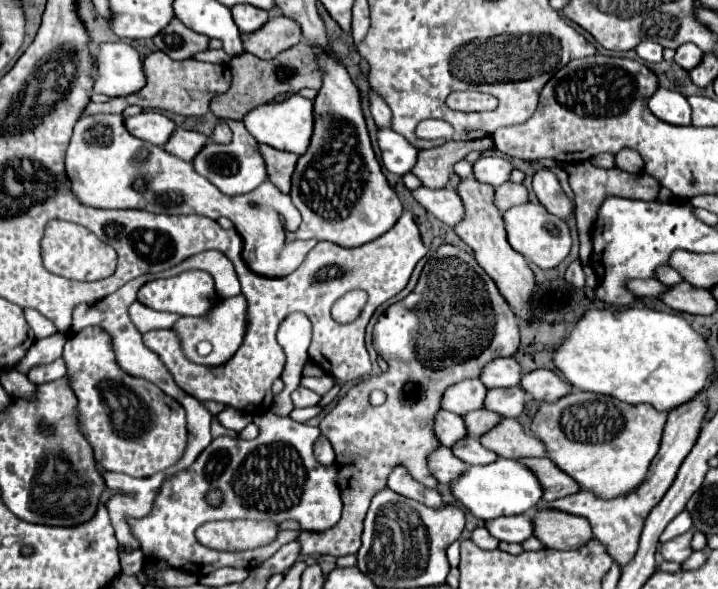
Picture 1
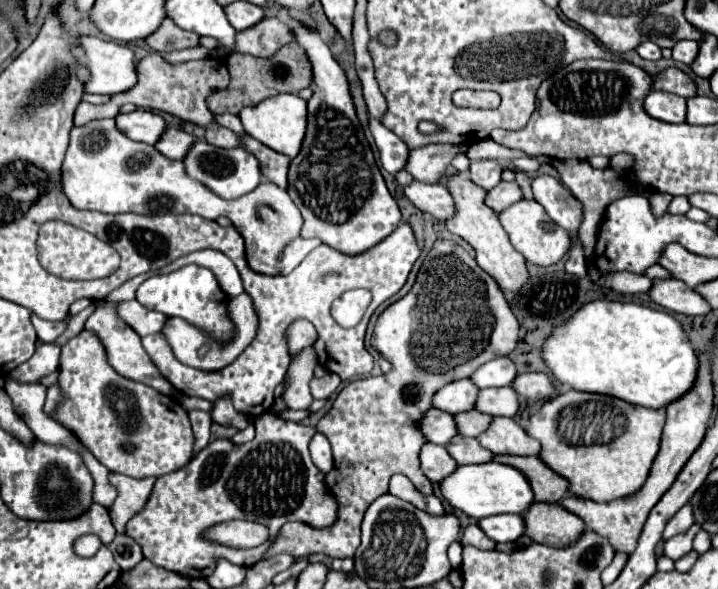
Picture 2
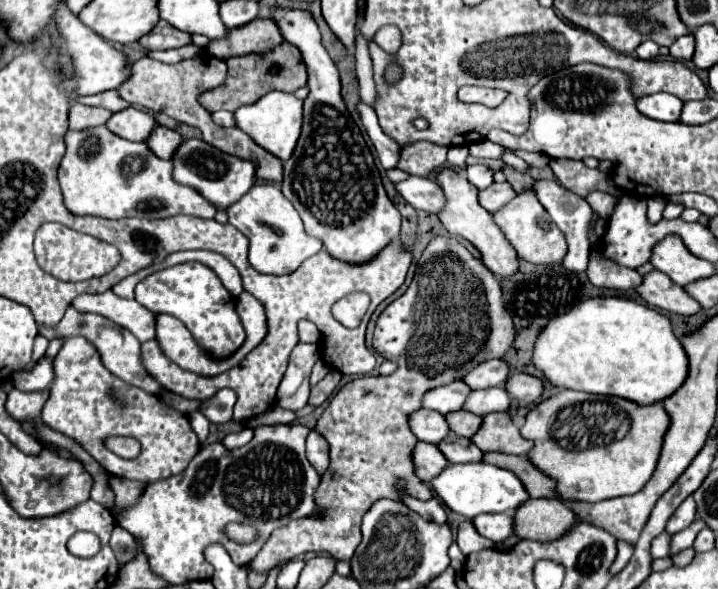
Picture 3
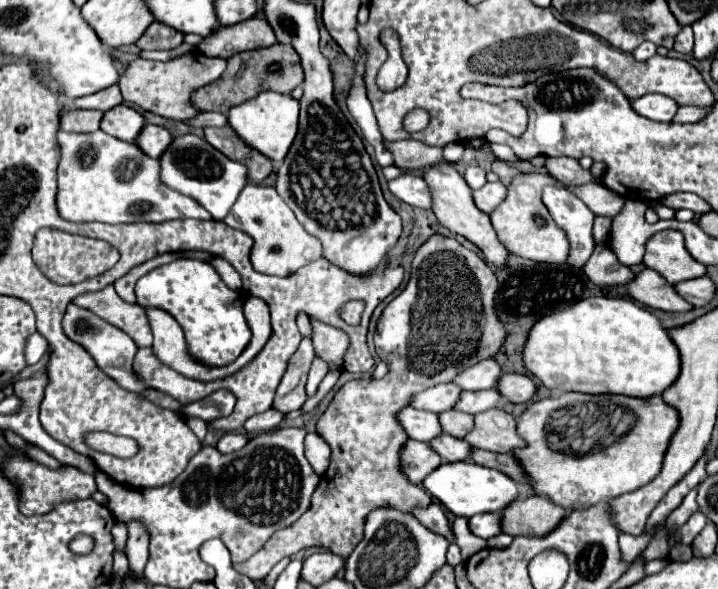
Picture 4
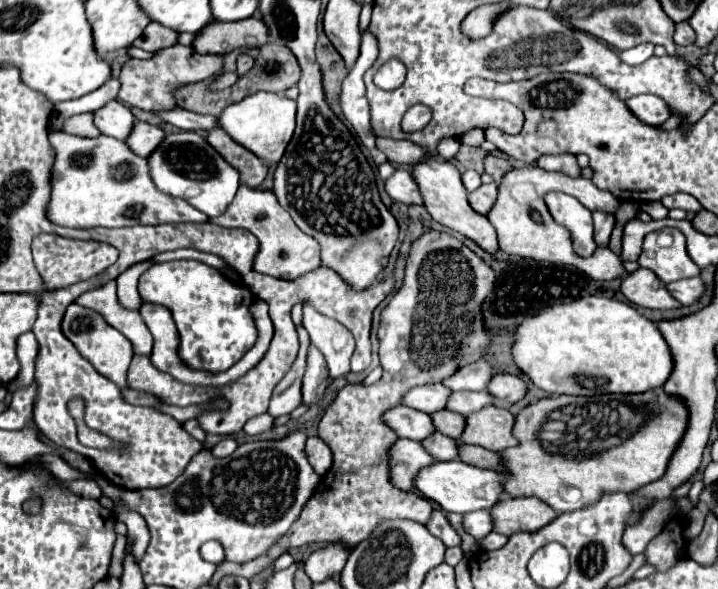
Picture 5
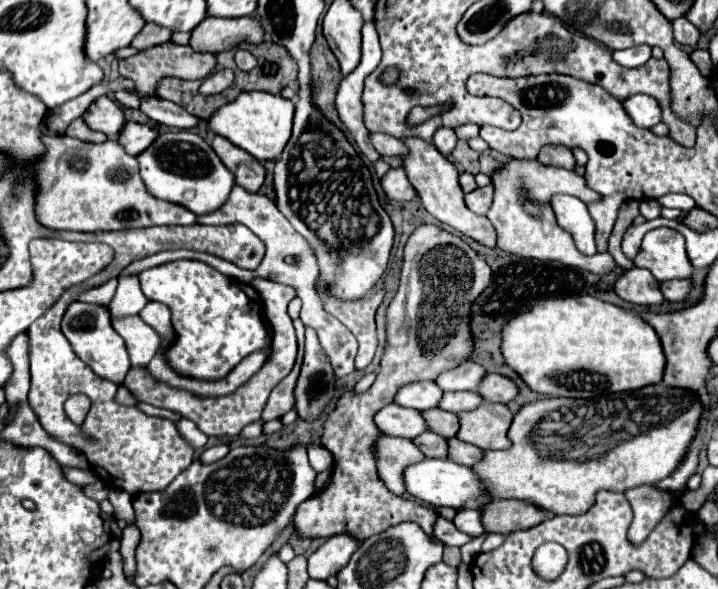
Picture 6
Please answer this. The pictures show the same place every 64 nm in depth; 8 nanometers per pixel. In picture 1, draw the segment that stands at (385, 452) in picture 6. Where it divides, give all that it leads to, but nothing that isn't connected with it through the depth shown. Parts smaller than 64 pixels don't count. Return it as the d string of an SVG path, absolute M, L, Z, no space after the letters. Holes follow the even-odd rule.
M438 446L432 454L428 454L428 468L430 468L430 474L440 482L440 484L448 484L452 480L456 480L466 464L462 460L458 460L450 448L444 448L444 446Z

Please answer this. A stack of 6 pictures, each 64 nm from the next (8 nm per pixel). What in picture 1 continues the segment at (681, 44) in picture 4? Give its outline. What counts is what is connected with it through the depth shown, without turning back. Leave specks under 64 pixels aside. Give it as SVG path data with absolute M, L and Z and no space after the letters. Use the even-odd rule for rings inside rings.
M682 44L676 48L676 56L674 62L680 64L684 70L692 70L692 66L696 66L702 60L702 50L696 44Z

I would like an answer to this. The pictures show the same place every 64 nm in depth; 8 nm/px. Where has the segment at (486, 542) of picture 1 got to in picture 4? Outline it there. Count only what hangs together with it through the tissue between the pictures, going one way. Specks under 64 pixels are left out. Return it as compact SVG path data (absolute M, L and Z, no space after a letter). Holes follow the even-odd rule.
M456 518L456 520L454 520L456 544L460 546L460 550L462 550L462 558L464 558L464 560L468 560L468 558L470 558L472 554L476 554L478 550L486 548L486 540L478 538L478 536L472 536L466 524L468 524L468 522L462 520L462 518Z

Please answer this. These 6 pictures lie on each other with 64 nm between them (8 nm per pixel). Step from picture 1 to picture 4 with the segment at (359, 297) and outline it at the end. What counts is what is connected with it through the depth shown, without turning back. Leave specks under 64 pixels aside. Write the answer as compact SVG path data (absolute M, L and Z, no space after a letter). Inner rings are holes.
M348 302L348 304L340 310L340 316L342 316L348 324L358 324L362 310L364 310L364 308L362 308L362 302Z

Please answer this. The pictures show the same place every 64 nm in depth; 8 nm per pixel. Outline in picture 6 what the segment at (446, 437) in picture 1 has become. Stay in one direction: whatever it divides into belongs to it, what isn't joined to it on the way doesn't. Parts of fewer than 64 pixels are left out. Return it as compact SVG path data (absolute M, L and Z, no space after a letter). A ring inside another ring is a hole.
M388 404L374 416L376 426L386 436L400 436L400 438L416 438L426 430L426 424L418 410L404 408L398 404Z

